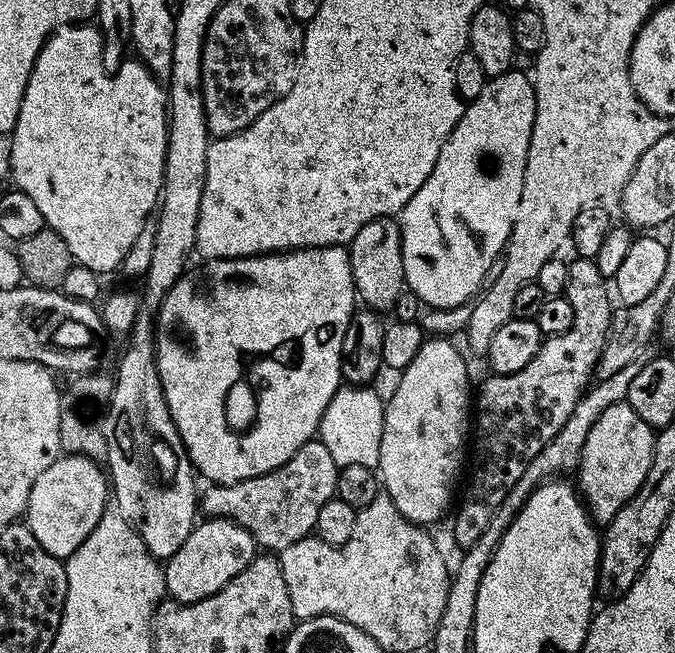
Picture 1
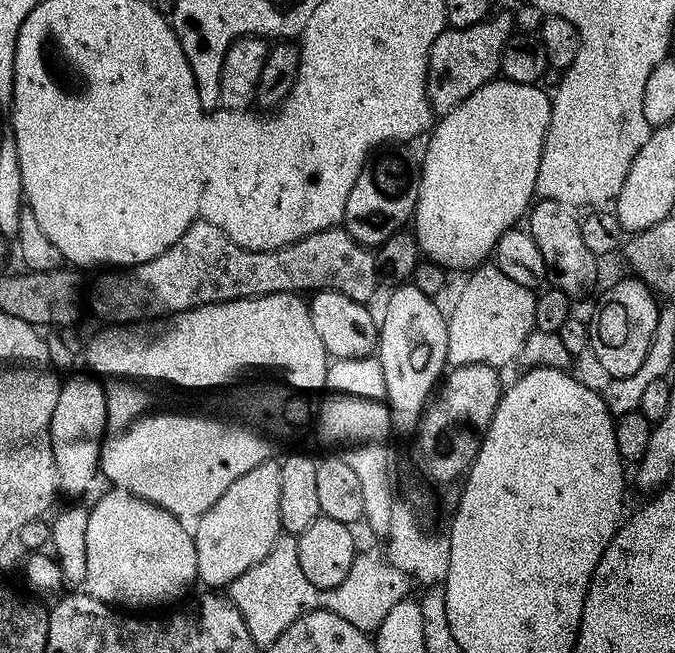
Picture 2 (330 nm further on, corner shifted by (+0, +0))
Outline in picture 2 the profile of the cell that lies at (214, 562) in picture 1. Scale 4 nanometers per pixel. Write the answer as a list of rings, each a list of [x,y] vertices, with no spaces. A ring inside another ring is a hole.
[[[269,458],[254,470],[246,470],[237,478],[222,498],[206,510],[194,524],[196,542],[196,575],[199,583],[209,584],[209,589],[220,590],[234,582],[238,574],[246,574],[250,566],[262,562],[282,534],[280,524],[280,499],[282,498],[281,461]]]

